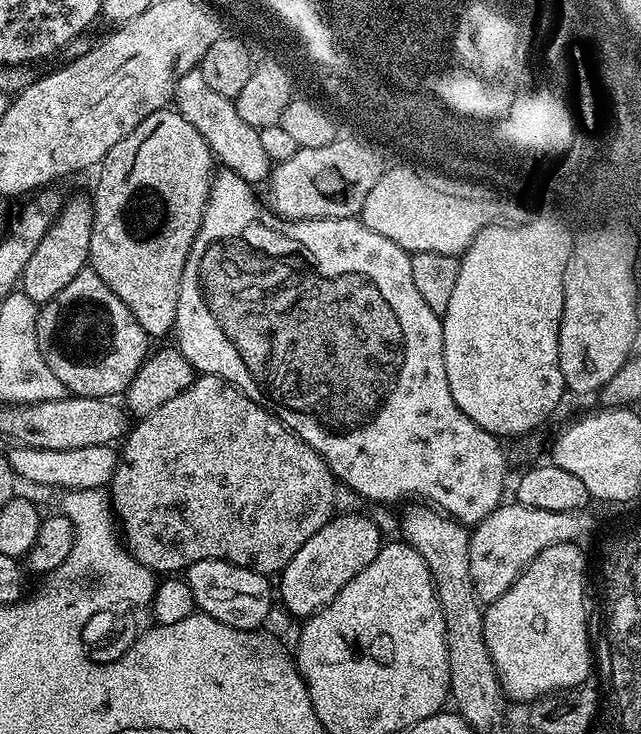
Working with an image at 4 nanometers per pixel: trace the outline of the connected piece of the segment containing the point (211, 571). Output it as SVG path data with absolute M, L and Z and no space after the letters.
M203 560L188 567L186 579L196 599L197 609L232 628L241 628L244 632L259 629L263 625L260 623L272 612L274 588L268 585L269 577L263 572L225 560Z

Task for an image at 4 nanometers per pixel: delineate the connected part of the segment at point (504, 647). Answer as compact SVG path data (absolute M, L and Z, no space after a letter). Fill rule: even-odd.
M579 543L555 544L546 546L542 554L538 554L524 567L524 573L498 598L494 603L484 608L484 633L486 634L486 646L490 650L490 658L496 667L496 673L500 679L500 687L504 689L505 697L509 701L525 700L531 702L539 700L541 696L547 696L549 692L559 692L561 688L578 688L585 683L584 680L594 669L594 648L588 645L588 608L584 605L584 552Z

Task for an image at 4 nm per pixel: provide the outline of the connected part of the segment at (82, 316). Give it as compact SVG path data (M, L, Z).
M90 266L83 268L74 279L68 283L50 302L39 309L36 317L36 333L38 334L38 350L42 350L42 358L46 358L46 366L54 370L54 378L62 382L62 386L74 396L99 396L101 398L116 398L127 393L134 374L150 355L150 337L138 326L134 314L98 278L98 274Z

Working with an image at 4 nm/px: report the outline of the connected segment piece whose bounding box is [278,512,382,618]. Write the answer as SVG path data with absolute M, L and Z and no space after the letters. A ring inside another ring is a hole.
M352 512L349 516L333 515L332 519L314 534L314 538L306 538L302 545L302 550L290 558L290 562L285 566L282 575L279 577L278 600L284 603L284 608L292 616L307 618L314 615L318 610L322 610L374 558L382 547L380 540L380 528L368 516L359 516Z

